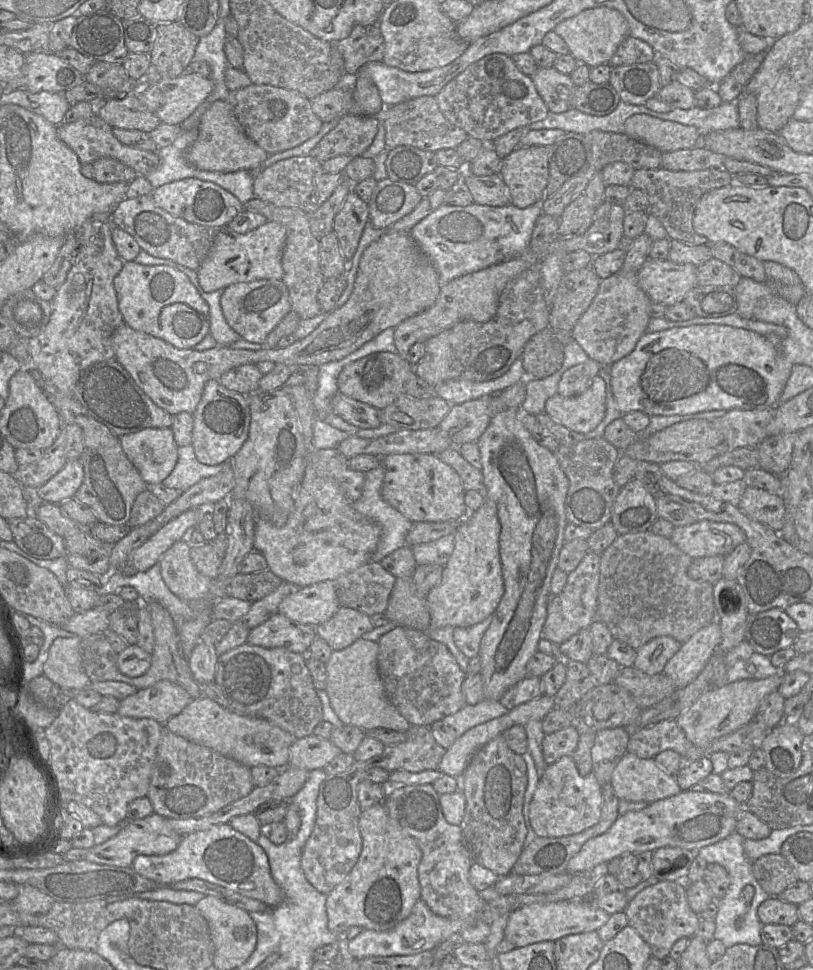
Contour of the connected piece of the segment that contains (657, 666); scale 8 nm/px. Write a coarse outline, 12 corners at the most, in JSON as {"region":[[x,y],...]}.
{"region":[[669,636],[636,649],[632,667],[660,674],[681,644]]}

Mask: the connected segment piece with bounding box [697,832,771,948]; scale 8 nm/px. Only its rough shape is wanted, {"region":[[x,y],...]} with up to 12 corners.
{"region":[[743,836],[697,851],[730,876],[714,938],[763,944],[758,907],[771,897],[753,875]]}

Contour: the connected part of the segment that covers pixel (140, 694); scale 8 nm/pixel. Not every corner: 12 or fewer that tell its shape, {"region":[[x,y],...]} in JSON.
{"region":[[161,680],[120,700],[116,713],[164,725],[193,699]]}

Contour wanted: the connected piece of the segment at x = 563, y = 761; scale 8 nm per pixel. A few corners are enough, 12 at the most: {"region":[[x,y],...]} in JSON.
{"region":[[562,756],[542,772],[529,805],[538,837],[598,823],[603,786]]}

